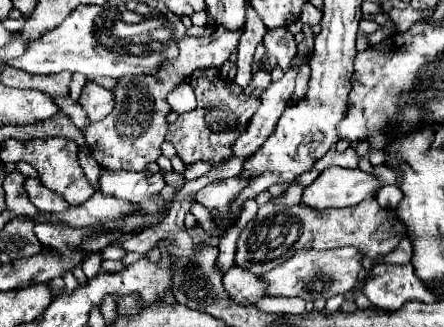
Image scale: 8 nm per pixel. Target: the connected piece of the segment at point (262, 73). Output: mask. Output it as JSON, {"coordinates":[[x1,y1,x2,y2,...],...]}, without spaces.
{"coordinates":[[261,61,258,63,259,71,253,76,252,81,244,89,246,95,252,94,253,90,258,87,267,89,271,83,271,74,261,67]]}

